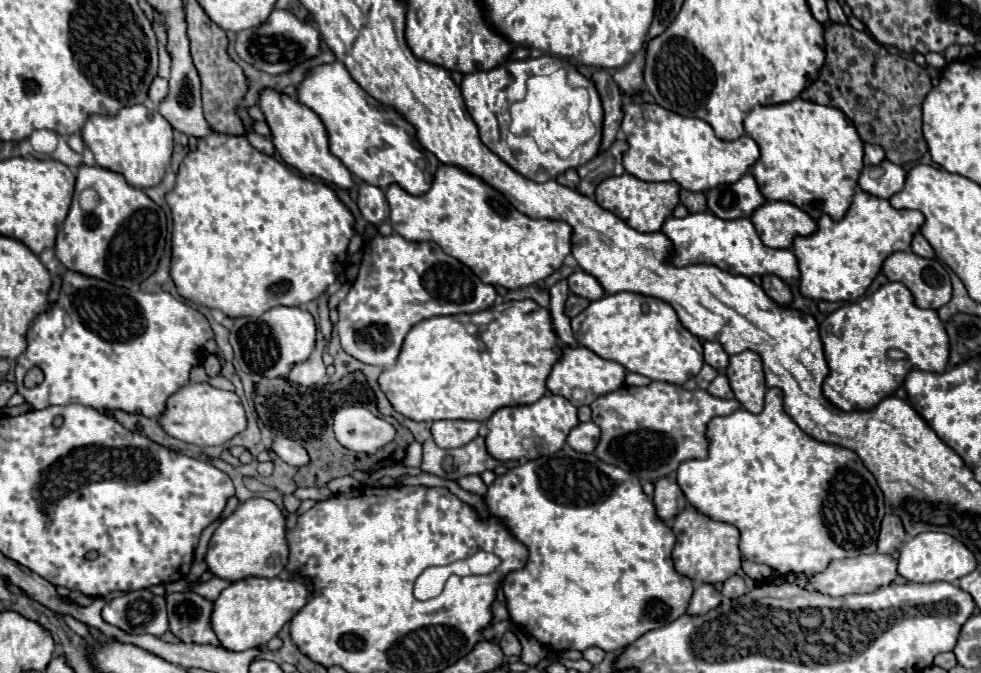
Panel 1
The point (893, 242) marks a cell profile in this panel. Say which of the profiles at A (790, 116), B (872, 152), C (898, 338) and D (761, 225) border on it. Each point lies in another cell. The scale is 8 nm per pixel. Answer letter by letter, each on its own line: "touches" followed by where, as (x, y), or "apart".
A: touches (844, 214)
B: apart
C: touches (856, 300)
D: touches (805, 236)

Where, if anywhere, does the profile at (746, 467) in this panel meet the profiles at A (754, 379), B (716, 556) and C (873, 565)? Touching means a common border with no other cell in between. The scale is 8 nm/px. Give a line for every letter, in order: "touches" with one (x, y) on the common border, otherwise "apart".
A: touches (763, 405)
B: touches (723, 522)
C: touches (842, 558)

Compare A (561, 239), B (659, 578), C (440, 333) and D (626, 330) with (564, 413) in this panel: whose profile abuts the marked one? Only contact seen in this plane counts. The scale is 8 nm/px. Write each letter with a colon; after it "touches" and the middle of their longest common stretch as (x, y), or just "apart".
A: apart
B: touches (545, 455)
C: touches (515, 405)
D: apart

